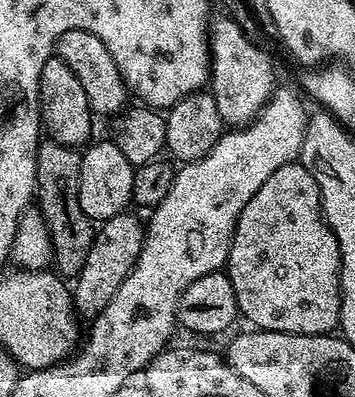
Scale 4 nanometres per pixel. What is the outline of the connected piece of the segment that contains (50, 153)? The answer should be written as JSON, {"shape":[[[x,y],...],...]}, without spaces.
{"shape":[[[51,138],[45,139],[36,152],[34,204],[49,228],[55,271],[64,278],[74,278],[80,273],[97,233],[94,221],[82,210],[82,202],[78,202],[80,158],[81,153],[75,147]]]}

